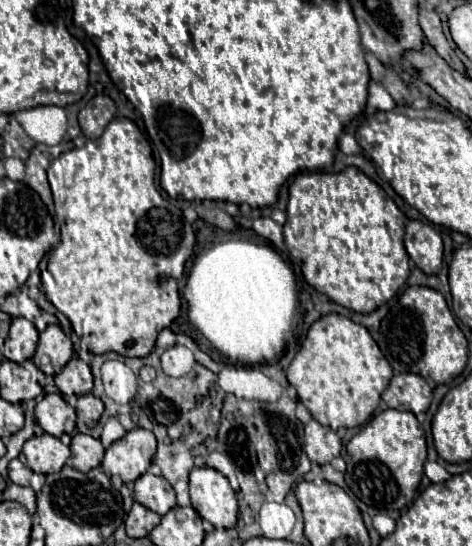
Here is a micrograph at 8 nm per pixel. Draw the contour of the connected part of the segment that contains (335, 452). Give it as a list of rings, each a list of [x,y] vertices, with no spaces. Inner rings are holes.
[[[310,420],[306,424],[306,438],[304,438],[304,450],[308,458],[320,466],[330,464],[332,458],[340,456],[342,442],[336,436],[336,432],[328,426],[318,424],[316,420]]]

